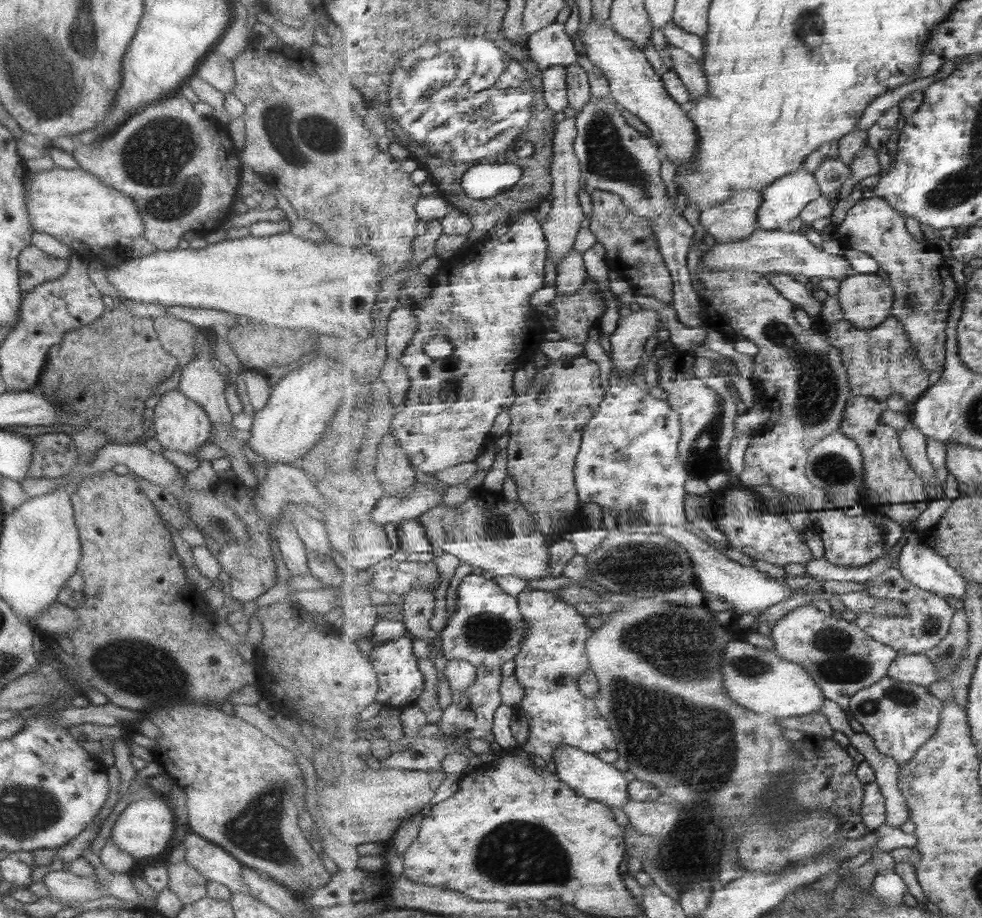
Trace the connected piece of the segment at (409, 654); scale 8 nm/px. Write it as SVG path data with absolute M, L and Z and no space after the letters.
M410 634L381 644L367 643L367 655L378 672L380 690L376 702L384 707L412 707L425 690L425 676L419 670L419 660L413 654L413 637Z

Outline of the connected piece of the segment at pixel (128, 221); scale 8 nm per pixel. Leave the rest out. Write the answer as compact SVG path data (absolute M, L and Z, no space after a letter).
M56 166L39 174L25 176L23 188L30 228L59 240L72 253L85 256L97 254L97 258L104 248L124 253L126 245L142 237L143 222L129 196L109 188L81 168L69 170Z

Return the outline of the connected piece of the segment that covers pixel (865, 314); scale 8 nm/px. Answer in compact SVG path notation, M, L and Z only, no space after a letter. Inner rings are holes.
M856 274L842 282L838 297L844 318L855 328L877 328L894 310L895 289L876 274Z

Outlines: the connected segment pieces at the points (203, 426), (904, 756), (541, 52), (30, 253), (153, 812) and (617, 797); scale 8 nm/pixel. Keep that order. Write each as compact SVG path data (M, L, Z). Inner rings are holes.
M175 388L159 395L153 412L153 430L150 436L159 442L161 448L169 452L173 450L173 452L181 452L181 454L194 457L199 446L203 446L205 440L211 439L211 422L207 414L203 412L203 408Z
M887 676L878 684L862 689L850 699L850 711L884 756L905 766L917 752L937 734L942 724L944 702L930 692L929 687L906 684Z
M557 22L528 37L528 51L539 70L546 71L553 66L568 67L579 60L579 52L565 32L566 25Z
M32 245L19 253L17 263L21 299L33 287L59 279L68 270L68 258L53 258Z
M156 794L152 799L143 798L127 804L113 824L110 833L111 842L119 850L129 854L133 860L138 860L139 864L141 860L149 862L157 858L165 850L171 836L174 835L176 822L173 810L168 803L161 795Z
M559 746L553 751L548 760L554 763L554 772L559 776L559 780L563 780L569 788L573 788L581 797L599 801L607 806L620 808L623 808L623 805L631 801L630 781L625 780L623 771L615 768L613 763L601 760L596 754L590 754L571 746Z

